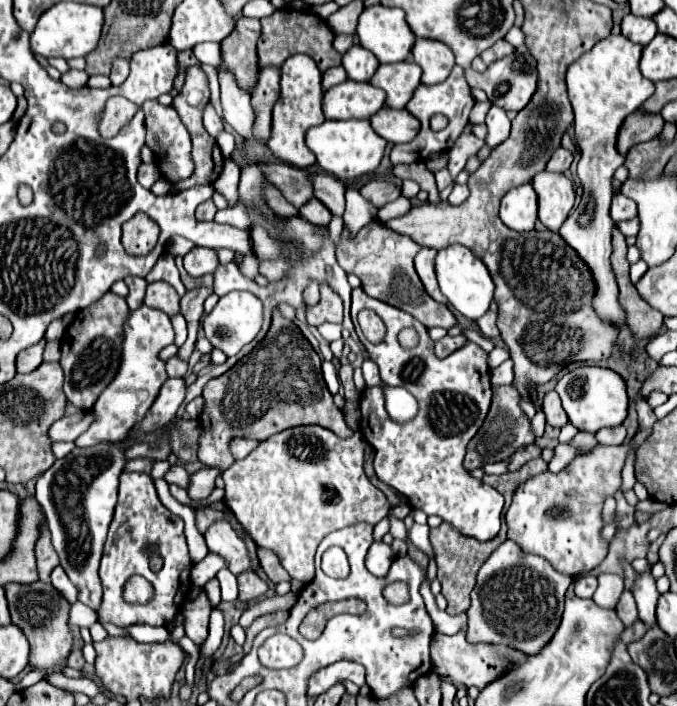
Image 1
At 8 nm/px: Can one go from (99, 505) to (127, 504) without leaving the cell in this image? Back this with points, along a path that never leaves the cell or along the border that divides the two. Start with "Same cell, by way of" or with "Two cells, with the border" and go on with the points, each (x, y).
Two cells, with the border (102, 585), (98, 569), (108, 536), (108, 529), (111, 525), (118, 500), (120, 475), (124, 471)

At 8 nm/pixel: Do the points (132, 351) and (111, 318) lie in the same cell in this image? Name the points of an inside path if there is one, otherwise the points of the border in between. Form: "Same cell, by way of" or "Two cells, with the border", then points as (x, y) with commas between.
Two cells, with the border (90, 411), (97, 398), (101, 395), (101, 392), (111, 383), (119, 369), (123, 343), (123, 324), (130, 311)

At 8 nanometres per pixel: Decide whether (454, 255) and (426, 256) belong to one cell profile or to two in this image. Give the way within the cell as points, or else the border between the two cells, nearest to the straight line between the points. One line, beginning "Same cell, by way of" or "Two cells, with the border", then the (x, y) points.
Two cells, with the border (438, 251), (436, 260), (434, 261), (434, 271), (436, 272), (439, 288), (441, 289), (442, 295), (446, 296), (448, 303)

